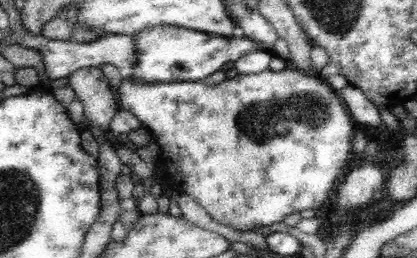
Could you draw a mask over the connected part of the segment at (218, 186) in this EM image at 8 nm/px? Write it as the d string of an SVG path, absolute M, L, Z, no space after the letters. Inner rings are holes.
M285 68L282 71L272 71L272 69L264 70L264 72L258 72L256 74L251 75L245 75L238 73L235 77L228 79L226 78L221 83L217 85L208 85L202 81L192 81L192 82L173 82L173 83L144 83L140 81L136 81L134 79L130 79L130 74L125 75L124 79L122 80L120 84L120 106L118 109L126 112L132 112L136 118L138 118L138 121L142 123L142 126L148 130L148 133L152 135L152 139L154 139L154 143L157 144L160 148L160 158L159 163L162 169L164 170L164 173L170 174L170 178L178 184L181 190L185 190L187 194L189 194L206 212L214 218L215 221L218 221L218 223L222 225L226 225L228 227L231 227L237 231L248 231L252 230L254 226L270 226L270 224L274 224L274 222L283 222L284 218L288 216L288 214L294 214L294 212L302 212L302 210L315 210L316 208L320 208L320 206L324 205L324 202L326 198L329 198L330 193L332 193L332 188L334 188L334 184L336 184L336 180L338 180L338 176L340 176L340 173L344 168L346 168L346 164L348 164L349 161L353 158L353 151L352 151L352 138L354 137L356 126L355 126L355 120L353 119L353 116L351 115L351 112L347 108L347 105L345 102L340 98L338 92L336 92L331 85L328 84L328 82L325 80L324 77L319 76L308 76L300 71L298 69L294 68Z

